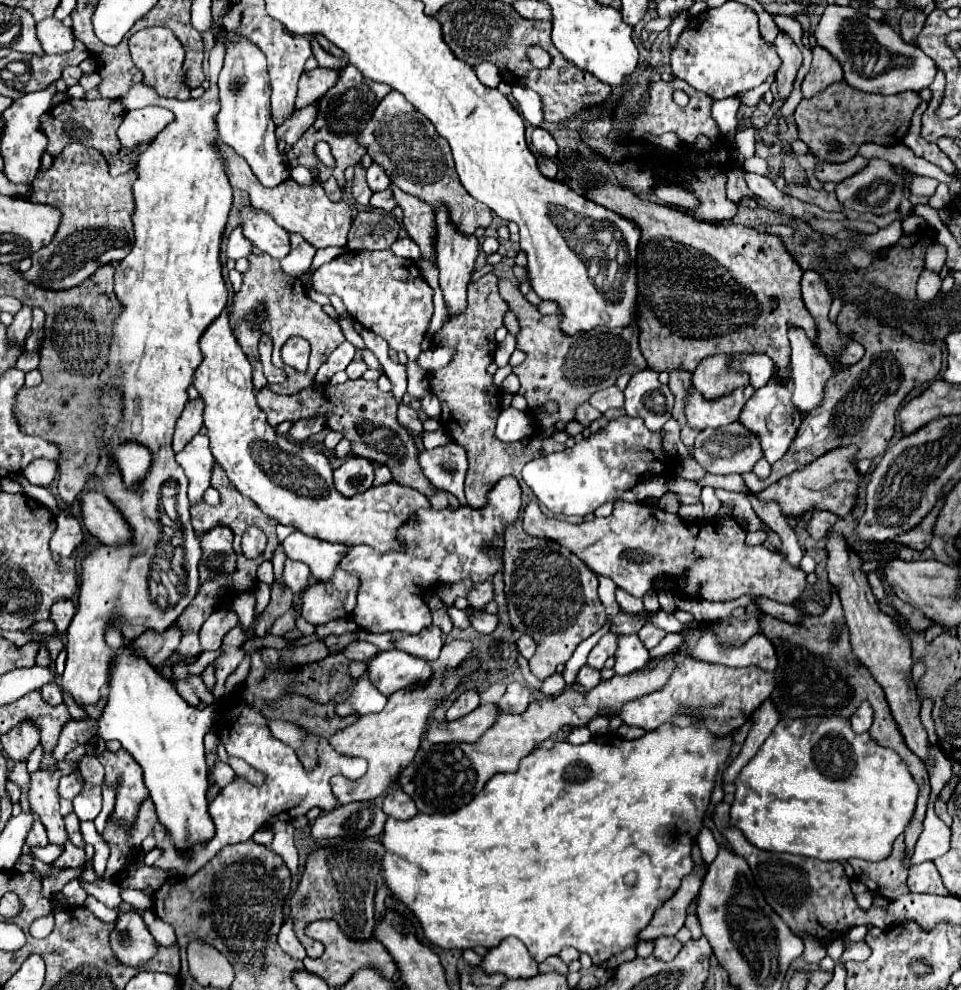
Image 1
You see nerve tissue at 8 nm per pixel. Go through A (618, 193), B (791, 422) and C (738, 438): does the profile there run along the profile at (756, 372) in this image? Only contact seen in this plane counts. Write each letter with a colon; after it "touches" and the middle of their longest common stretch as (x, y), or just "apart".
A: touches (760, 353)
B: touches (766, 384)
C: apart

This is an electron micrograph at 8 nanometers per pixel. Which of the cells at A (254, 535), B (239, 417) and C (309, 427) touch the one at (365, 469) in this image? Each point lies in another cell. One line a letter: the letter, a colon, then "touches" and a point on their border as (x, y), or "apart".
A: apart
B: touches (341, 493)
C: apart

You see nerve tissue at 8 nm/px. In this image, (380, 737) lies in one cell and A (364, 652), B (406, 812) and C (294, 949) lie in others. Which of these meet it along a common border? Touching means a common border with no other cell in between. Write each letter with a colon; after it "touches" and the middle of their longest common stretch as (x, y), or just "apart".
A: apart
B: touches (387, 791)
C: apart

